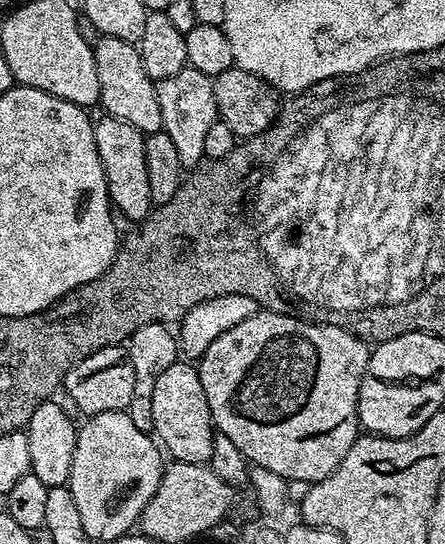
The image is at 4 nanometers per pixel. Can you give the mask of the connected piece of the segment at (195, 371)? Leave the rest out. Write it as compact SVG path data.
M177 360L169 364L169 368L165 368L161 376L157 376L157 384L153 384L151 403L153 404L151 430L161 443L162 449L176 462L210 463L217 431L215 423L211 420L209 400L205 400L205 388L201 388L198 365L187 360Z

